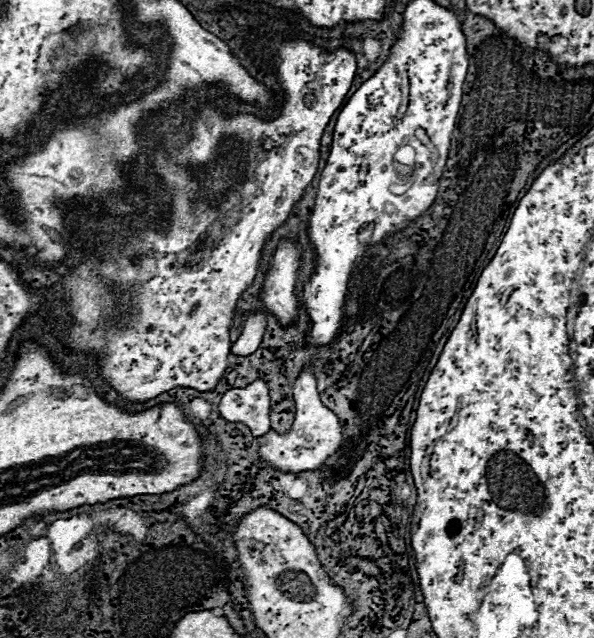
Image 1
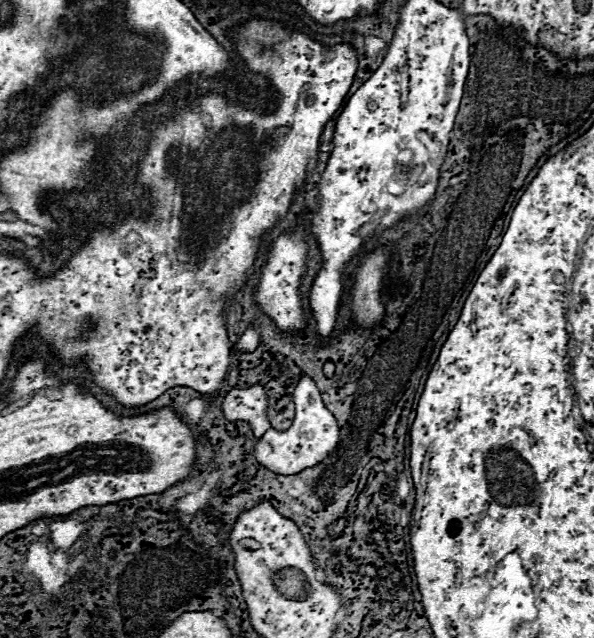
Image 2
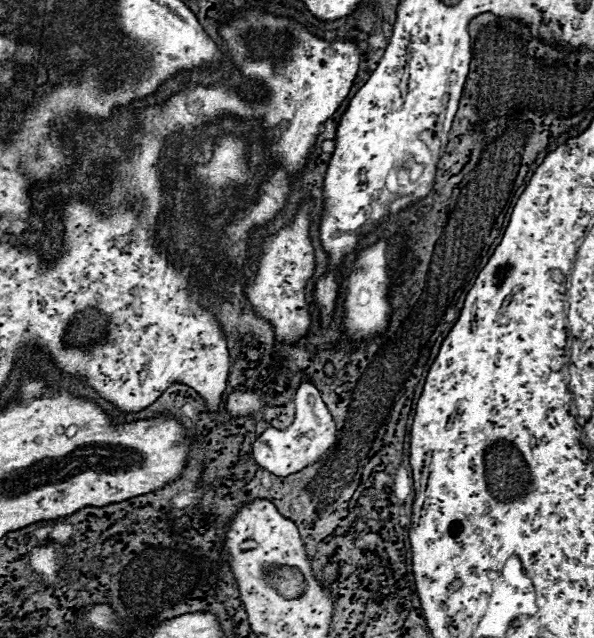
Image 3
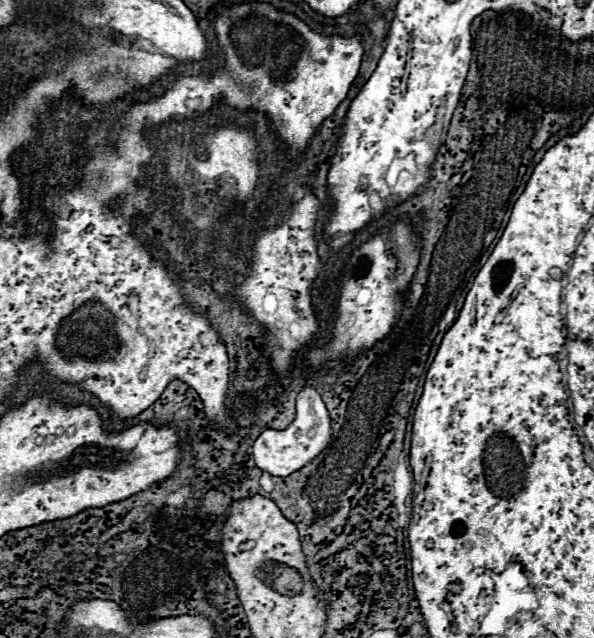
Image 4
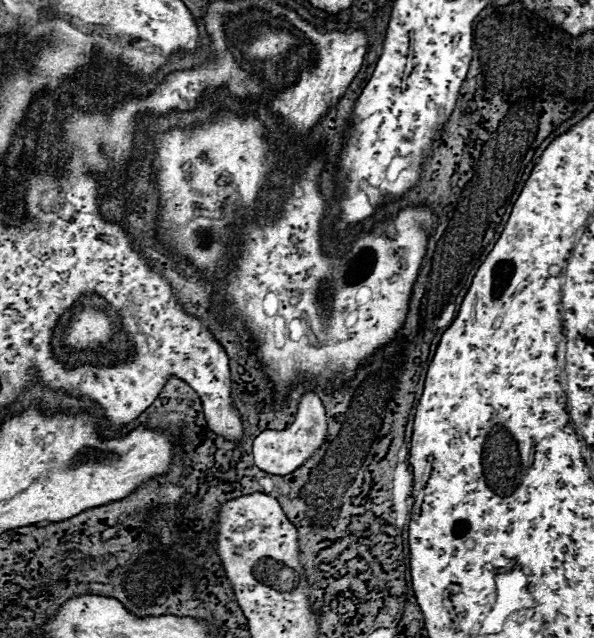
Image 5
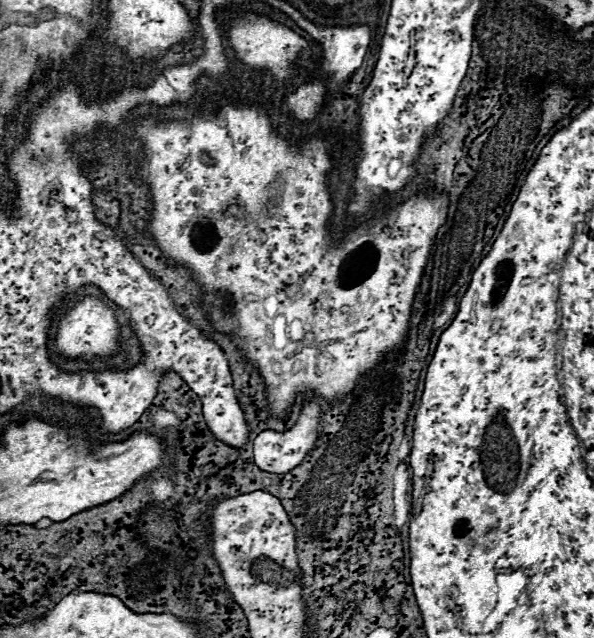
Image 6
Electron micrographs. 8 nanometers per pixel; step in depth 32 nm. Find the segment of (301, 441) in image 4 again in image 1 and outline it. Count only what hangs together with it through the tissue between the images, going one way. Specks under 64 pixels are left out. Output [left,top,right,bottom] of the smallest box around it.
[260,368,344,472]

